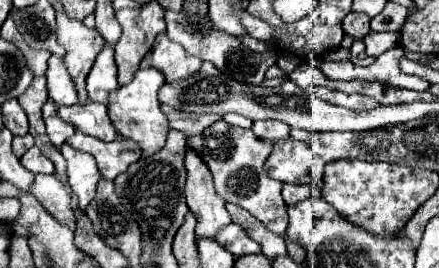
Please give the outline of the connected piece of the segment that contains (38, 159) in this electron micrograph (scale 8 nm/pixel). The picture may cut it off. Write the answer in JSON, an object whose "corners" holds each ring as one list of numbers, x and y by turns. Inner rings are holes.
{"corners":[[37,146,29,148,23,156,21,156,21,164,33,172,33,174,53,174,55,168,53,168,53,162,49,158,45,158]]}

